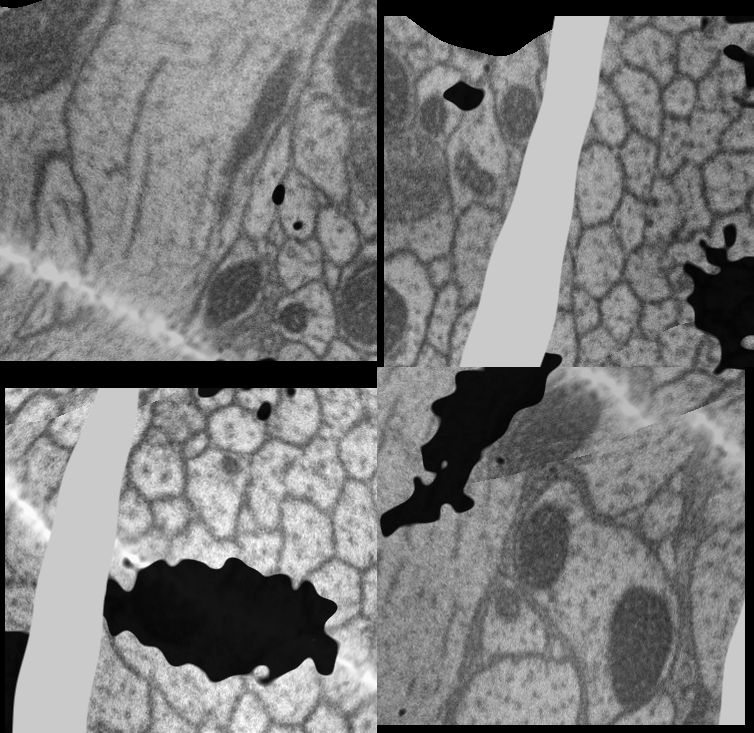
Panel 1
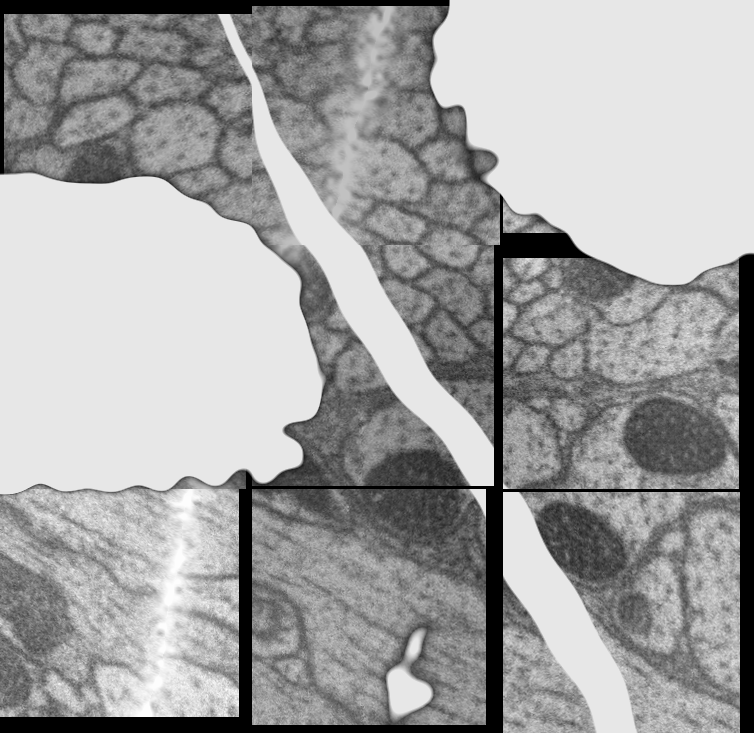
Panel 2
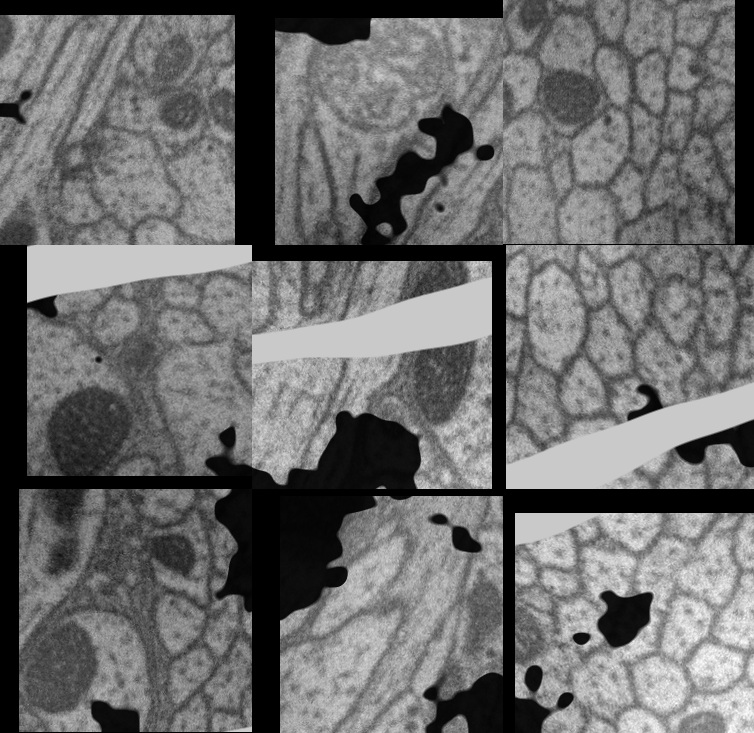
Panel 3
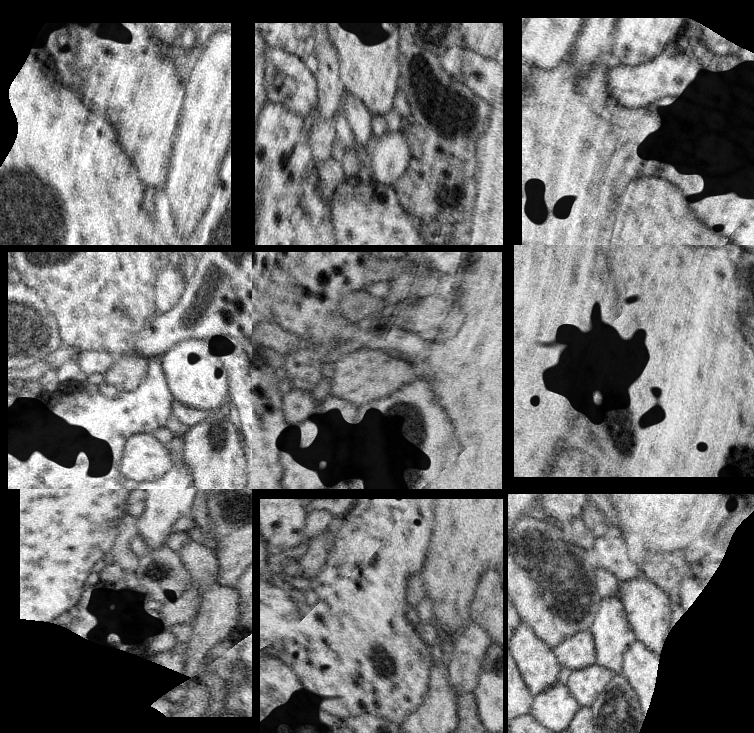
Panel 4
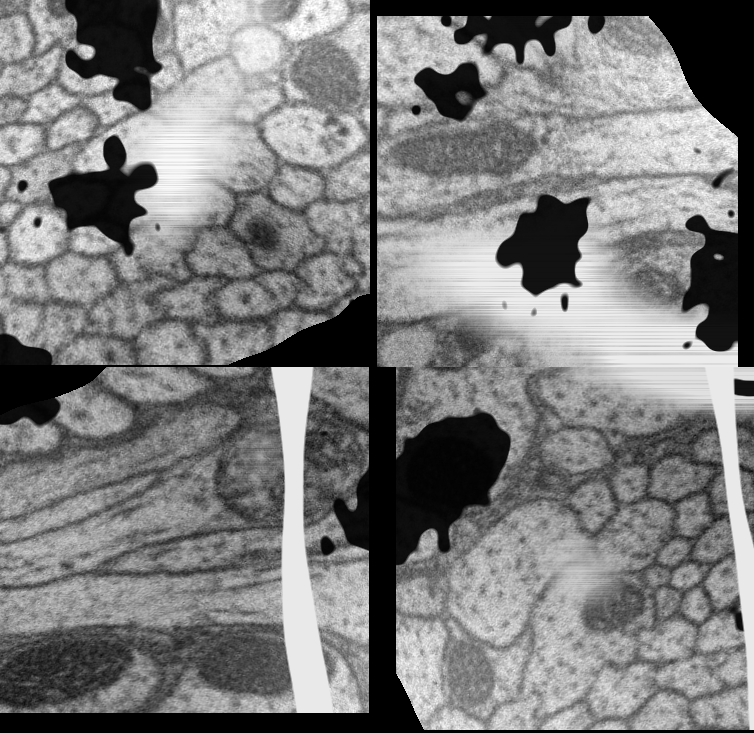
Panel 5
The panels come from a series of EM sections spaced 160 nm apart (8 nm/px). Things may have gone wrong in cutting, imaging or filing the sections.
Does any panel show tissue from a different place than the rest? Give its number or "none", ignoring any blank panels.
4

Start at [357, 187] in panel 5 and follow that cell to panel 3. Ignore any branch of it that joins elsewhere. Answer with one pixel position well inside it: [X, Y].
[647, 140]

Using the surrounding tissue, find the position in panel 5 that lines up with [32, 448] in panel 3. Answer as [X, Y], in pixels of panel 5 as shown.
[411, 427]

